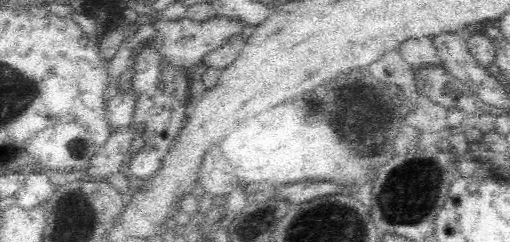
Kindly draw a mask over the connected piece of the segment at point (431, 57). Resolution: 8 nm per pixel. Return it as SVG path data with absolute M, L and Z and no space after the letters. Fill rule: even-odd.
M432 37L406 40L404 44L398 46L398 51L415 71L432 65L444 69L444 61L441 61Z

